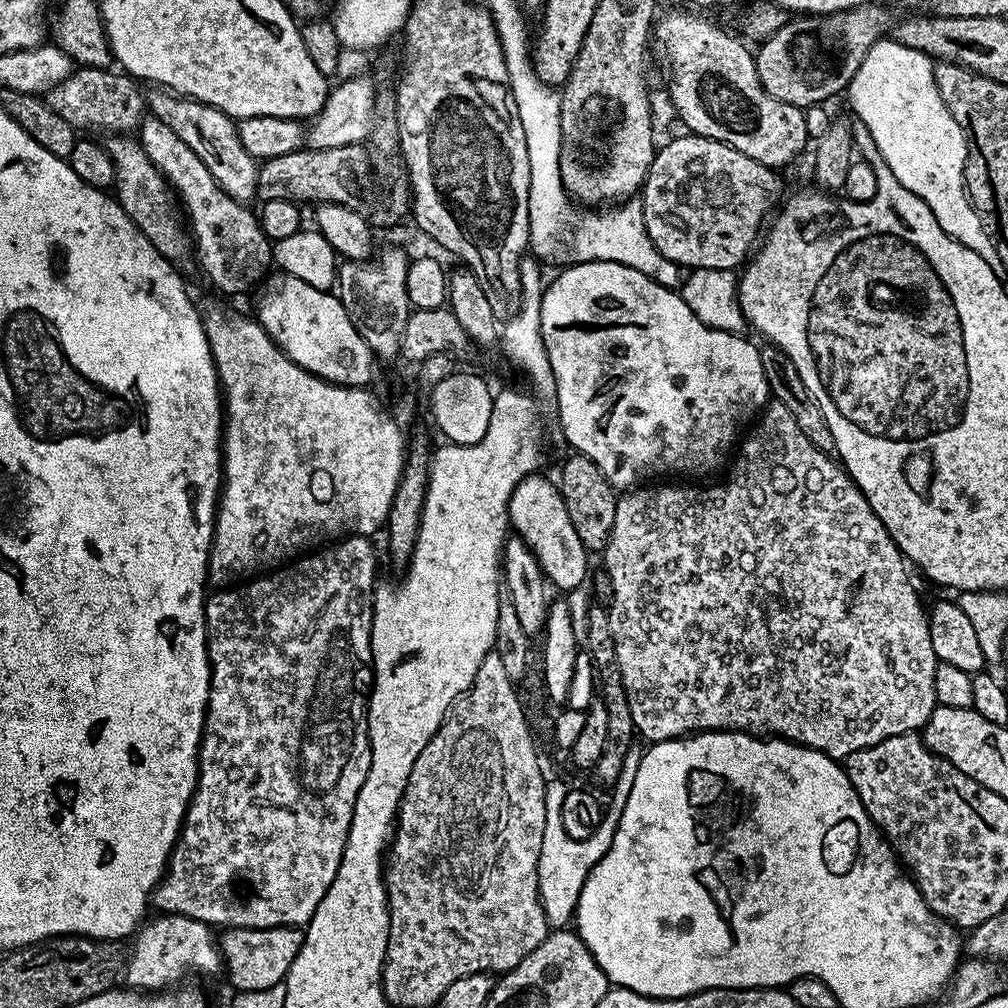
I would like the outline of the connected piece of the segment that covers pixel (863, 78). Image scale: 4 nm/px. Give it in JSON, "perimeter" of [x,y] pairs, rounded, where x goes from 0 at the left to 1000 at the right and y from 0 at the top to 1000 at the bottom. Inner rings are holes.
{"perimeter":[[[874,38],[859,54],[858,61],[847,73],[845,82],[839,88],[839,96],[845,102],[849,115],[856,127],[863,129],[863,137],[871,145],[879,165],[887,169],[887,177],[899,185],[931,216],[931,224],[938,228],[954,244],[966,248],[990,272],[997,269],[994,264],[994,256],[990,256],[990,248],[986,248],[986,240],[978,232],[970,212],[964,207],[964,199],[960,196],[960,189],[956,188],[956,162],[960,152],[960,142],[956,136],[956,130],[946,121],[942,109],[938,109],[938,101],[935,101],[935,93],[931,93],[929,78],[925,72],[927,61],[925,57],[903,50],[903,46],[895,46],[883,38]]]}

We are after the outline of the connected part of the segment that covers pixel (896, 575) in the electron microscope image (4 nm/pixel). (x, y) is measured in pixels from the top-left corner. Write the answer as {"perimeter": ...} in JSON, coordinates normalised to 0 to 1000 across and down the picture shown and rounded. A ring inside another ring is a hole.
{"perimeter":[[[763,400],[753,410],[749,421],[750,426],[739,435],[738,441],[736,441],[736,437],[724,463],[721,465],[721,468],[723,467],[722,477],[719,478],[718,484],[682,484],[679,480],[659,480],[663,478],[655,478],[652,479],[655,480],[652,484],[632,482],[620,487],[612,495],[609,522],[605,526],[605,538],[599,543],[597,555],[599,555],[599,563],[603,566],[603,575],[607,578],[608,591],[607,599],[605,598],[603,603],[603,612],[605,613],[605,625],[609,629],[609,645],[613,649],[613,661],[617,665],[617,681],[621,685],[621,696],[625,696],[625,712],[629,712],[632,727],[636,731],[639,729],[643,736],[674,734],[676,730],[685,730],[692,726],[740,726],[755,732],[770,731],[785,734],[786,737],[796,738],[799,742],[811,742],[813,746],[818,746],[820,750],[824,750],[826,754],[833,756],[843,748],[867,740],[884,730],[900,730],[916,723],[917,717],[921,715],[925,705],[931,701],[929,689],[927,688],[927,665],[931,656],[927,649],[927,641],[923,641],[923,625],[921,624],[919,603],[913,600],[913,591],[909,588],[904,573],[901,572],[902,561],[899,559],[897,549],[886,538],[885,531],[881,529],[879,522],[871,514],[871,510],[867,510],[863,498],[855,490],[853,483],[845,477],[844,472],[837,467],[836,463],[824,451],[817,449],[796,431],[796,427],[792,425],[792,420],[789,419],[787,411],[784,411],[784,408],[780,407],[780,403],[774,400]]]}

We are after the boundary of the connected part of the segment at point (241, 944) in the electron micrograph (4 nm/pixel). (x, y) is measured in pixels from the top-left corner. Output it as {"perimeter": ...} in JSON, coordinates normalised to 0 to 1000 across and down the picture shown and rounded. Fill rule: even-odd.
{"perimeter":[[[297,920],[288,921],[227,921],[217,930],[216,939],[220,956],[226,960],[226,972],[233,983],[266,982],[274,975],[282,975],[296,942],[300,942],[302,926]]]}

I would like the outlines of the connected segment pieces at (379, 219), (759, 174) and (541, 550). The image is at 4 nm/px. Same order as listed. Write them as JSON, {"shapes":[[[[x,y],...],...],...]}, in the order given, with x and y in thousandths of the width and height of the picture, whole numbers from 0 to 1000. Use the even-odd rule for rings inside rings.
{"shapes":[[[[360,142],[334,145],[330,148],[312,149],[305,145],[297,150],[270,156],[257,164],[254,172],[254,192],[259,199],[264,198],[313,198],[323,202],[352,203],[352,198],[361,197],[369,205],[367,218],[374,227],[384,222],[393,222],[407,210],[407,184],[397,177],[389,183],[389,194],[377,190],[369,176],[369,163],[365,160],[367,151]]],[[[678,134],[669,136],[664,143],[656,142],[652,146],[643,176],[639,178],[637,201],[641,232],[652,248],[663,258],[674,262],[676,267],[733,267],[747,253],[755,237],[756,227],[775,197],[774,179],[770,176],[773,174],[767,168],[756,165],[756,161],[740,157],[740,153],[728,149],[728,145],[699,135]]],[[[531,468],[520,472],[518,478],[512,480],[504,499],[505,521],[526,542],[544,577],[551,584],[554,582],[558,587],[564,587],[581,577],[585,552],[565,519],[555,483],[537,470]]]]}

